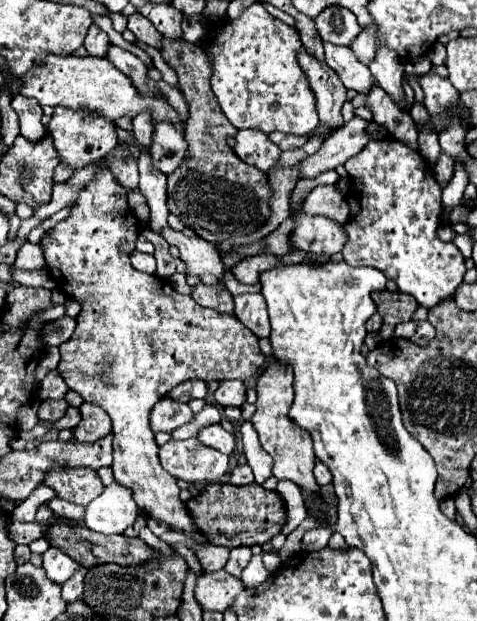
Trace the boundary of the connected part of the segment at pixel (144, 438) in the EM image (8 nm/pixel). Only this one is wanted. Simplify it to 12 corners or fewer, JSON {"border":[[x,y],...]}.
{"border":[[102,163],[42,237],[82,311],[58,373],[114,425],[116,483],[198,535],[150,409],[266,367],[236,317],[140,273]]}

